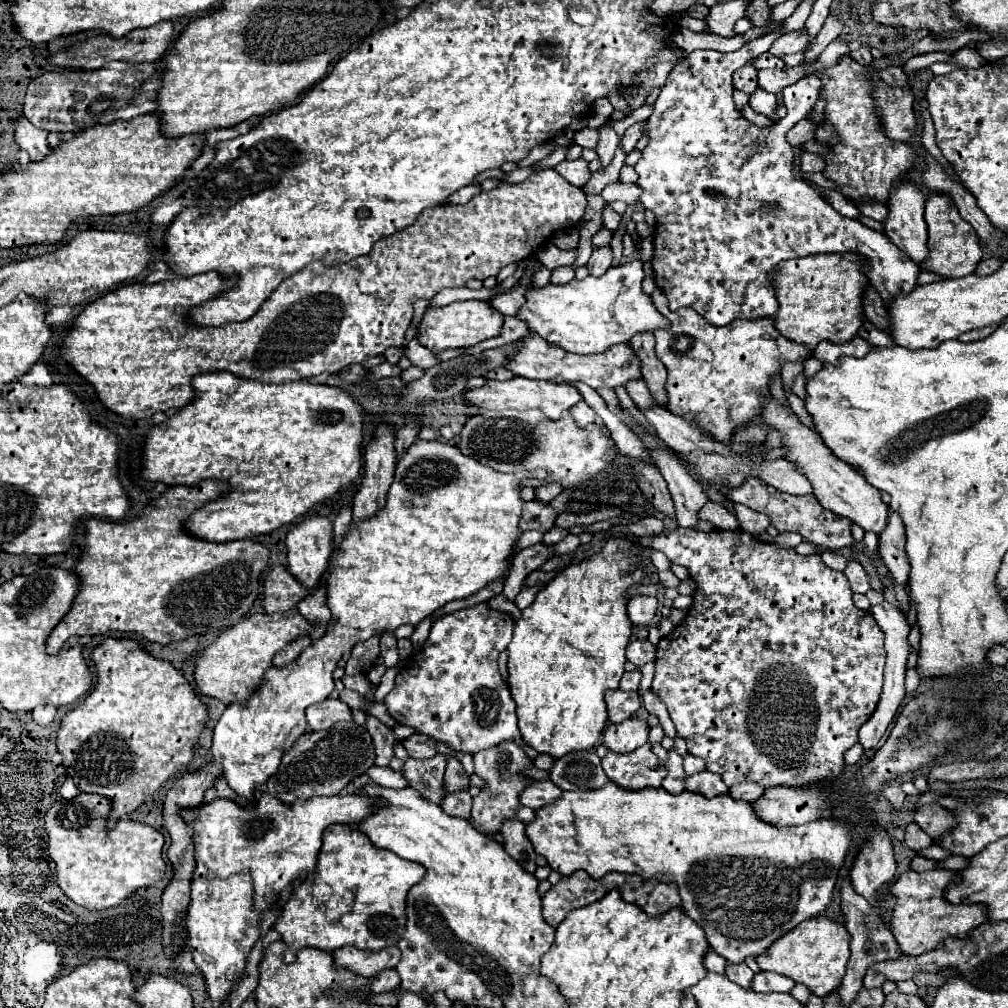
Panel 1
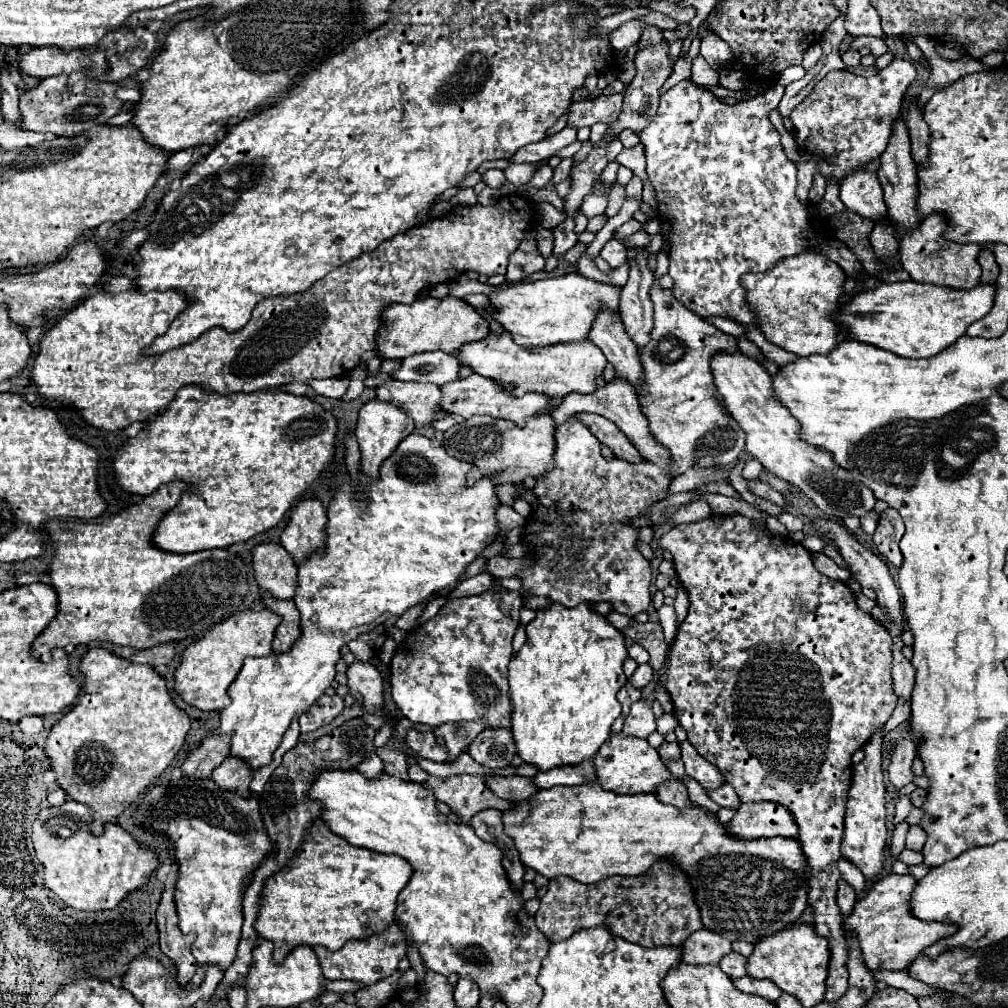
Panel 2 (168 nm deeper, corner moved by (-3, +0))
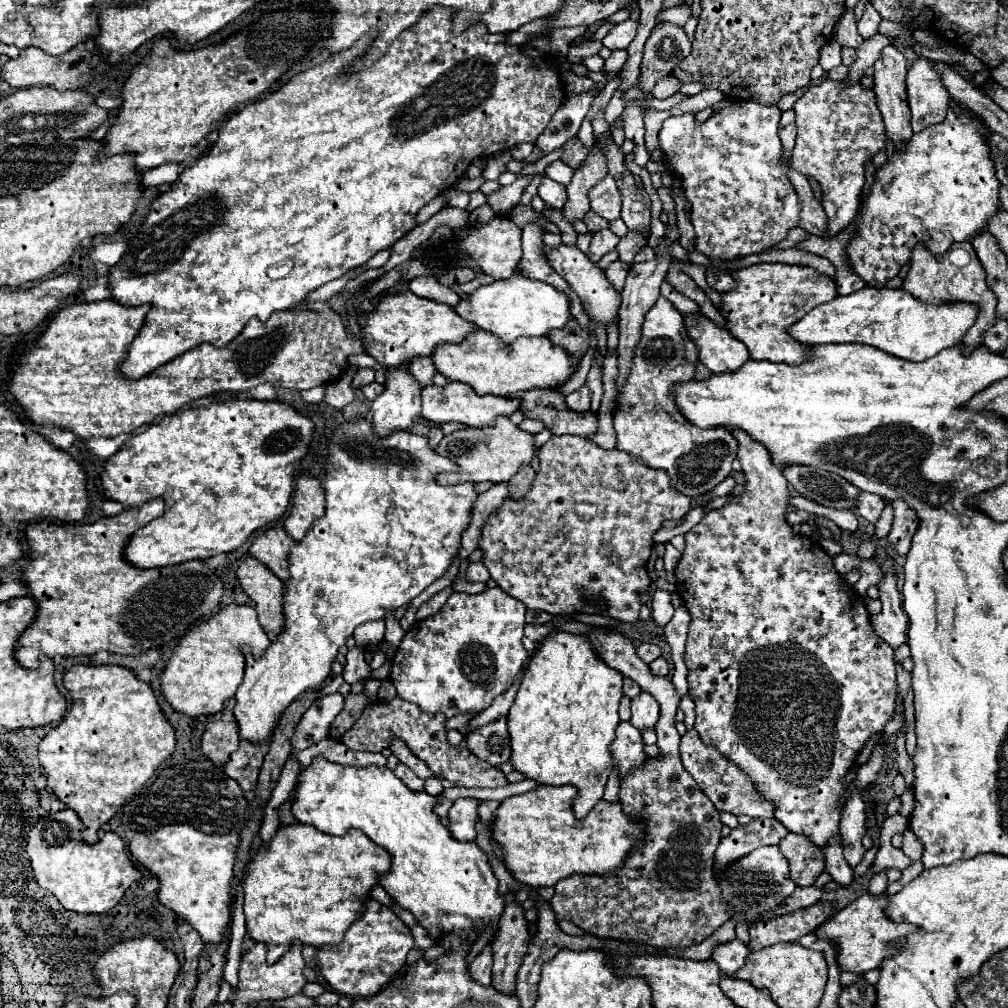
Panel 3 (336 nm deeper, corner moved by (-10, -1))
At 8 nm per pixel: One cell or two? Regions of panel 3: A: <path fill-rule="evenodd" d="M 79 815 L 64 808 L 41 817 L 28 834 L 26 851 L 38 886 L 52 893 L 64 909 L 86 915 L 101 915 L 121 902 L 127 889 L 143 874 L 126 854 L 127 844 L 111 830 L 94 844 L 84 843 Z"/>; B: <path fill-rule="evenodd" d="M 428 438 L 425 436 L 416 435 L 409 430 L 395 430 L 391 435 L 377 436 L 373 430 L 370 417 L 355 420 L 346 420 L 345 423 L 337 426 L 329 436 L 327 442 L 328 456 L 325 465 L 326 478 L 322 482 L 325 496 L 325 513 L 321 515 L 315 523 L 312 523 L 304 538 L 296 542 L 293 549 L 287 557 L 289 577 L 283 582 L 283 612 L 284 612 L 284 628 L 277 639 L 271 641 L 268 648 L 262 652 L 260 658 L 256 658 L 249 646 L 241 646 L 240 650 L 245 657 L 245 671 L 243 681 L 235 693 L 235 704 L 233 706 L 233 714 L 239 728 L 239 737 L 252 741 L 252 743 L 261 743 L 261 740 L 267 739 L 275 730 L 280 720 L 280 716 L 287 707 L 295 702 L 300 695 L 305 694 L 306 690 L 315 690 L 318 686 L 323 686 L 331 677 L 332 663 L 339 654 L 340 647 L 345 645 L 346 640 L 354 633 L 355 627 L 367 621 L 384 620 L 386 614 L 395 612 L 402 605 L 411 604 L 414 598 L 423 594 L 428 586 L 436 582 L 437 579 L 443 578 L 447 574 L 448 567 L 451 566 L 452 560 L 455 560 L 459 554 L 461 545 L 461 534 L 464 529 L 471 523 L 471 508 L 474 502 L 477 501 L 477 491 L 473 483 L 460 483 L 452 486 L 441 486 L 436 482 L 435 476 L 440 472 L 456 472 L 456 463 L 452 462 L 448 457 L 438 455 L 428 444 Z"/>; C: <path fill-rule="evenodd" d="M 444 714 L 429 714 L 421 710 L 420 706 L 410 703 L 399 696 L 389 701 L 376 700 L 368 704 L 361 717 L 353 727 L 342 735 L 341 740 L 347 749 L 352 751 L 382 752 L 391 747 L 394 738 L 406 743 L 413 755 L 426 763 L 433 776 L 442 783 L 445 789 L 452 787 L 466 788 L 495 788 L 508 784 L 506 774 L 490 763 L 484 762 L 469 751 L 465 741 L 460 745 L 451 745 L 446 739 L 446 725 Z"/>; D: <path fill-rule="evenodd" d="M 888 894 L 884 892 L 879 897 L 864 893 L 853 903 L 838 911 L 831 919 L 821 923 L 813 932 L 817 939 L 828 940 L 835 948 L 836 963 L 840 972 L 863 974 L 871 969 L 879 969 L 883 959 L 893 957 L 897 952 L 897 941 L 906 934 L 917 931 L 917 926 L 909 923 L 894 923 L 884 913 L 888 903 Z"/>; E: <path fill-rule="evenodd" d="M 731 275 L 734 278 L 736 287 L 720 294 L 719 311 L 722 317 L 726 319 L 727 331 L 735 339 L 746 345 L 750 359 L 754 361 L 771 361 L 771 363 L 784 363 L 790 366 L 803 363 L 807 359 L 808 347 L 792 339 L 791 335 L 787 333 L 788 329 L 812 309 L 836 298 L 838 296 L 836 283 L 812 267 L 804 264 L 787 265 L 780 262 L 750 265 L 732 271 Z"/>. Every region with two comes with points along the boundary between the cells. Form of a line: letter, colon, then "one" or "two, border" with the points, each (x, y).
A: one
B: one
C: one
D: one
E: one

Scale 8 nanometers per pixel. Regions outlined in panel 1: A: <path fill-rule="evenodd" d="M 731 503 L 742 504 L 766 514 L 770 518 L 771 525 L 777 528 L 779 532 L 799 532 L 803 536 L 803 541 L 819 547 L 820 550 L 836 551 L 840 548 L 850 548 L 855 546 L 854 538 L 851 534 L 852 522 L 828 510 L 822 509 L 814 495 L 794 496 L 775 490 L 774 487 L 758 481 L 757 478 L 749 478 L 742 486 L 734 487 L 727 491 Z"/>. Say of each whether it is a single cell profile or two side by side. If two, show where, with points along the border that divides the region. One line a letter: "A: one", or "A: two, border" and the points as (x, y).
A: one

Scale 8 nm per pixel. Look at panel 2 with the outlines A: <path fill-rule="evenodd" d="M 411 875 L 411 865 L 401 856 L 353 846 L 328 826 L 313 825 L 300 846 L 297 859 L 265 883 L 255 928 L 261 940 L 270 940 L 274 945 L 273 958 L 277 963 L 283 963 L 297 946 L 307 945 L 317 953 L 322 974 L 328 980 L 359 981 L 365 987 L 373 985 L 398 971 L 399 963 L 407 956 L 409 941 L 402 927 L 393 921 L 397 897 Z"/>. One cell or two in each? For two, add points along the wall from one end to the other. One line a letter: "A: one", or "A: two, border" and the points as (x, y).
A: two, border (394, 923), (369, 937), (349, 939), (334, 951), (320, 945), (313, 947)

